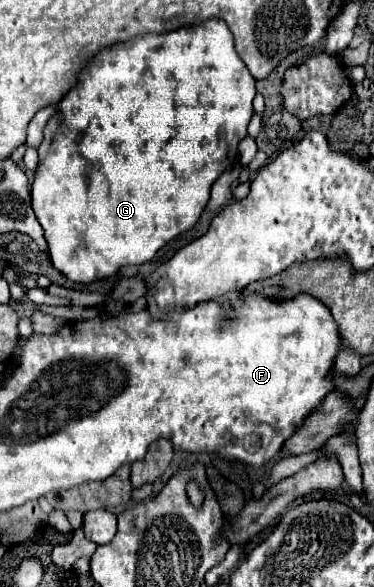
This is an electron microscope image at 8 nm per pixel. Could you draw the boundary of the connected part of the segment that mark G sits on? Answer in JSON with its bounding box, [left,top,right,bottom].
[32,17,256,283]

